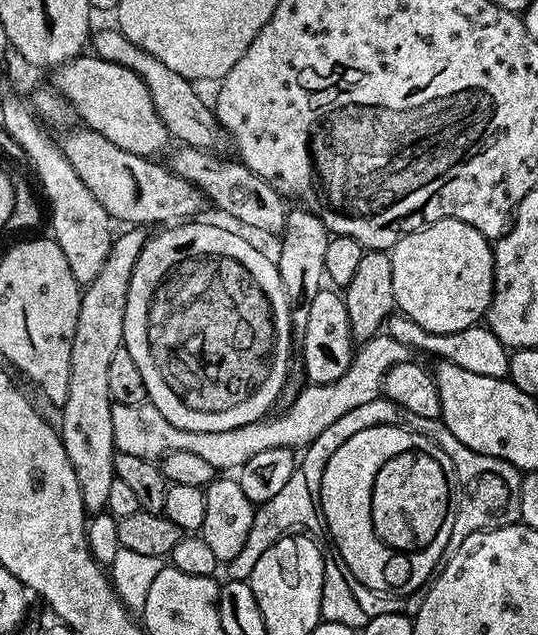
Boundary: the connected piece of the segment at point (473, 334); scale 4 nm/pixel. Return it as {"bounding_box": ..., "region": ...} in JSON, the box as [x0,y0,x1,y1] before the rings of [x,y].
{"bounding_box":[385,313,509,378],"region":[[[393,313],[387,318],[385,334],[393,337],[393,341],[401,341],[401,345],[414,349],[416,352],[425,351],[435,355],[436,360],[444,359],[453,365],[461,365],[461,369],[469,369],[469,373],[482,373],[485,377],[507,378],[509,349],[494,335],[486,325],[476,325],[469,329],[461,329],[457,333],[429,333],[417,325],[409,316]]]}

